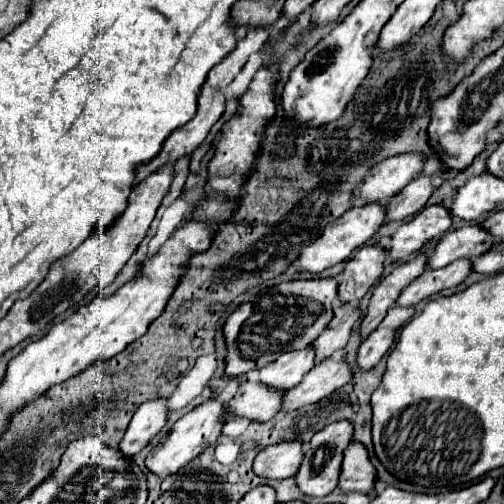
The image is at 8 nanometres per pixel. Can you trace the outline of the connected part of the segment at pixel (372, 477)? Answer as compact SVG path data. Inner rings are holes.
M352 441L344 451L338 489L344 495L348 495L348 493L368 495L374 491L374 483L376 483L376 471L370 463L366 447L358 441Z

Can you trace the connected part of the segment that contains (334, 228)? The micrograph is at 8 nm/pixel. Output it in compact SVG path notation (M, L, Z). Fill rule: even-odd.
M380 203L364 205L364 207L352 207L338 221L332 221L330 225L326 225L326 229L322 231L318 241L308 245L300 253L298 261L290 263L290 267L298 269L298 271L306 271L306 273L322 273L324 269L346 261L354 249L364 245L382 227L382 223L384 223L384 209Z

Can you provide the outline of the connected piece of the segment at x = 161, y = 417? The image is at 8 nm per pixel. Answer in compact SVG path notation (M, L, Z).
M154 399L144 403L132 417L122 441L118 443L118 451L124 457L134 457L140 453L150 439L164 427L168 417L166 399Z

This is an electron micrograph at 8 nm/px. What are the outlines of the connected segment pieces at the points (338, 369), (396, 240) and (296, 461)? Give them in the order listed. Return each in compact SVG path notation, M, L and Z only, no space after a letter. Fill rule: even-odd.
M330 357L314 365L314 369L310 369L310 373L302 379L300 385L284 393L280 413L286 415L304 405L318 403L320 399L328 397L330 393L346 385L350 379L352 379L352 371L348 369L348 365Z
M442 205L424 207L412 221L404 223L396 233L390 235L390 247L386 249L386 259L392 263L416 253L432 237L444 235L452 225L450 213Z
M284 441L264 447L254 459L254 473L264 479L294 477L304 459L300 441Z

